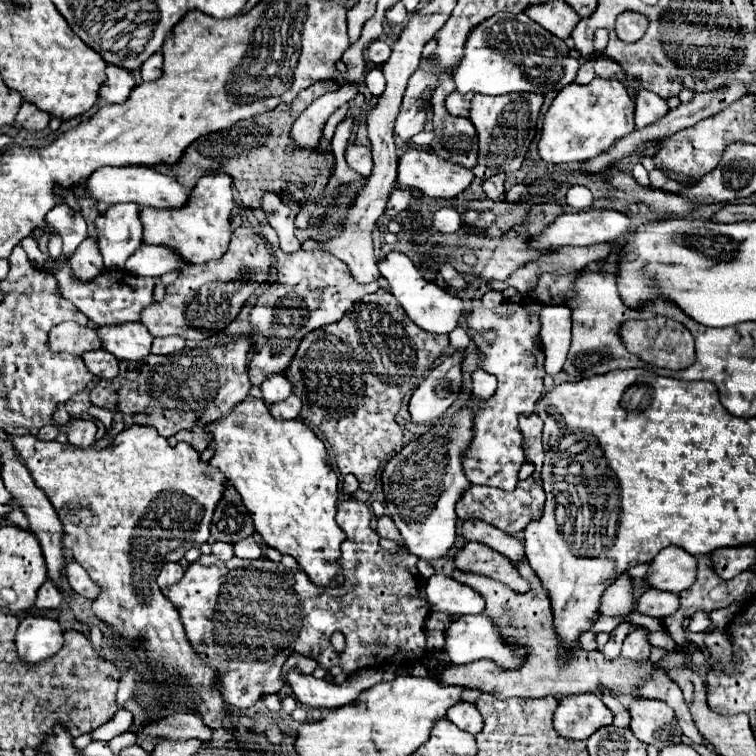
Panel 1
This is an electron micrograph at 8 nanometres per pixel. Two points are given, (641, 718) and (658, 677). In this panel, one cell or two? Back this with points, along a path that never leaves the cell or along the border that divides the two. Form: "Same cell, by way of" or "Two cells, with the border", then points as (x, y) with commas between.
Two cells, with the border (634, 696), (666, 702), (671, 709), (674, 709), (674, 714), (678, 719), (683, 734)

